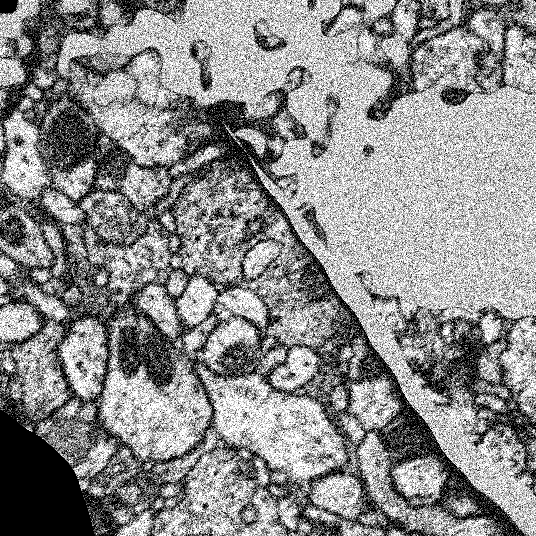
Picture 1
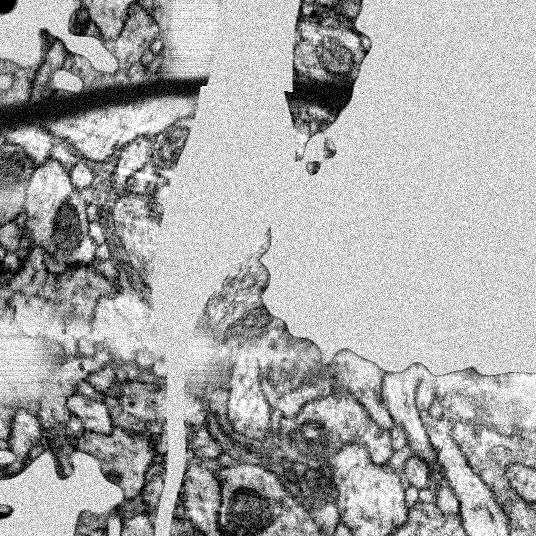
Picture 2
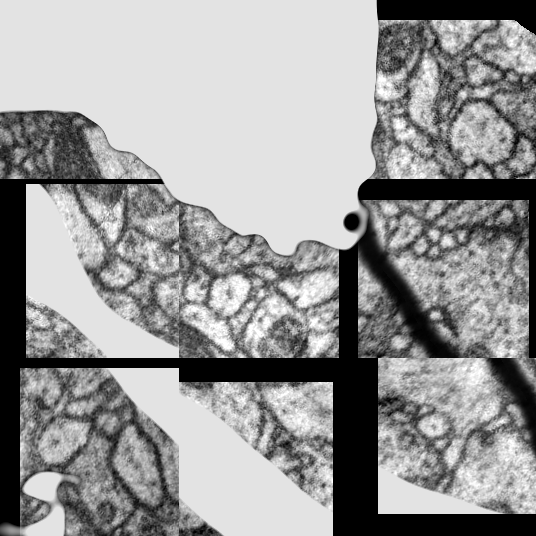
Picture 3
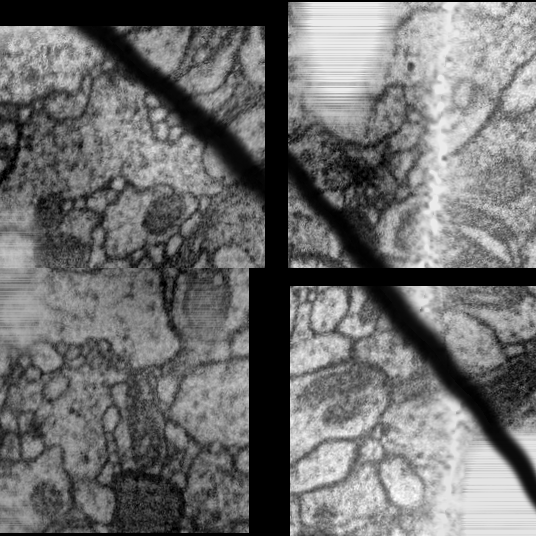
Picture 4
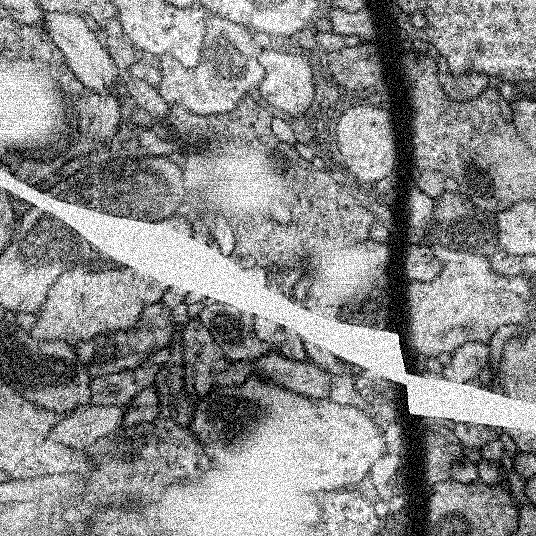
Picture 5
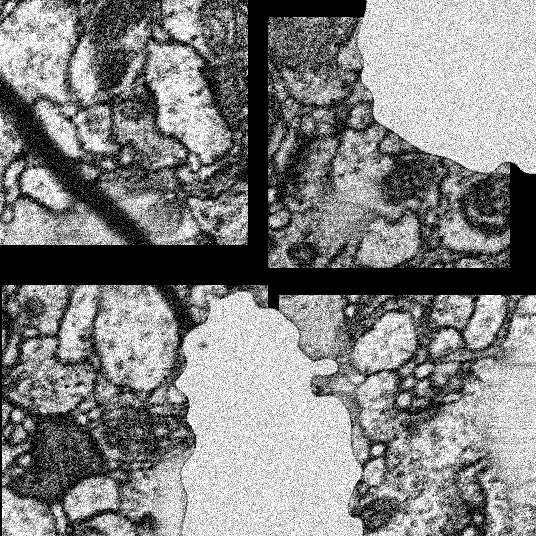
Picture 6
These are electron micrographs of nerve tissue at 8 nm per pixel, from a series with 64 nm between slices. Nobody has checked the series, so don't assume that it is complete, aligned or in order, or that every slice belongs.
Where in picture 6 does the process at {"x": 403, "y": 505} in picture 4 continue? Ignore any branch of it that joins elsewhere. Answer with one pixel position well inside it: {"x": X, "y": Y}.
{"x": 55, "y": 191}

